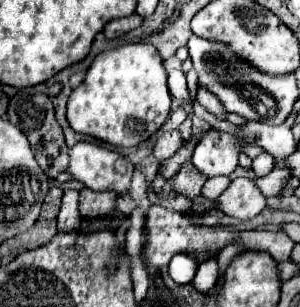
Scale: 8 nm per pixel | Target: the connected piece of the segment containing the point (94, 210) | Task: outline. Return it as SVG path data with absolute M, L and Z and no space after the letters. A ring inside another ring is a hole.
M88 188L80 190L80 216L82 218L102 218L114 210L116 192L88 192Z

